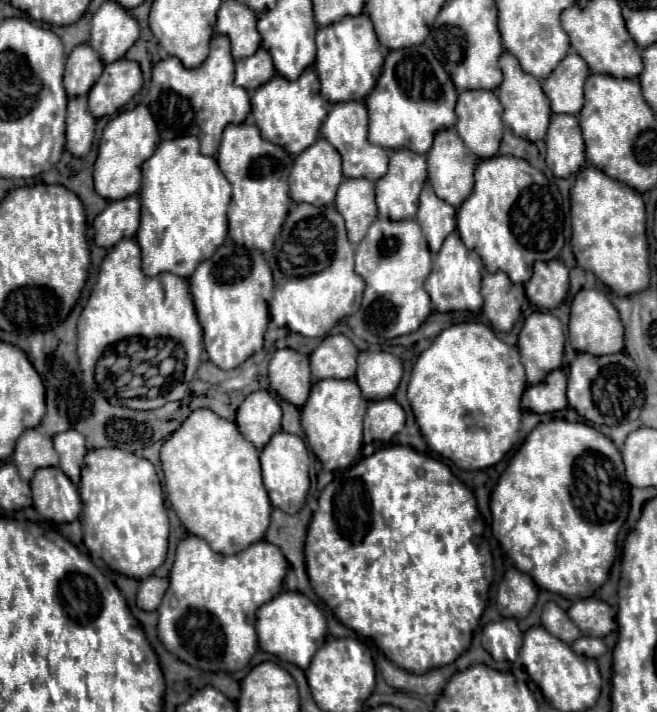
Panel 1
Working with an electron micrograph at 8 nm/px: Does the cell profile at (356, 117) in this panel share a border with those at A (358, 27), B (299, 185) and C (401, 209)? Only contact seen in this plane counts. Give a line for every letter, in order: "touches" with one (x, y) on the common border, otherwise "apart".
A: touches (347, 101)
B: touches (338, 151)
C: touches (386, 167)

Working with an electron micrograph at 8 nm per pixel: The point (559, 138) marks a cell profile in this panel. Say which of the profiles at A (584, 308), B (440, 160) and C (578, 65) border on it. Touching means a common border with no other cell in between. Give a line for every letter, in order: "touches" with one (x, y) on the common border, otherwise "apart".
A: apart
B: apart
C: touches (566, 113)

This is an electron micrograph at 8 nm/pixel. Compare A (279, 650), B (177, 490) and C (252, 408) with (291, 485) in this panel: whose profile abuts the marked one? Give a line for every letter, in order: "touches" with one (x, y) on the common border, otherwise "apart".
A: apart
B: touches (262, 481)
C: touches (269, 440)

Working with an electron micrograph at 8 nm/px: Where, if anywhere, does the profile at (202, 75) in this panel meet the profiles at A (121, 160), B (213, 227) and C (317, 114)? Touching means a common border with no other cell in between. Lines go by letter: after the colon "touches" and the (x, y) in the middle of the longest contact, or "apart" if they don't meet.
A: touches (153, 119)
B: touches (193, 136)
C: touches (250, 102)

